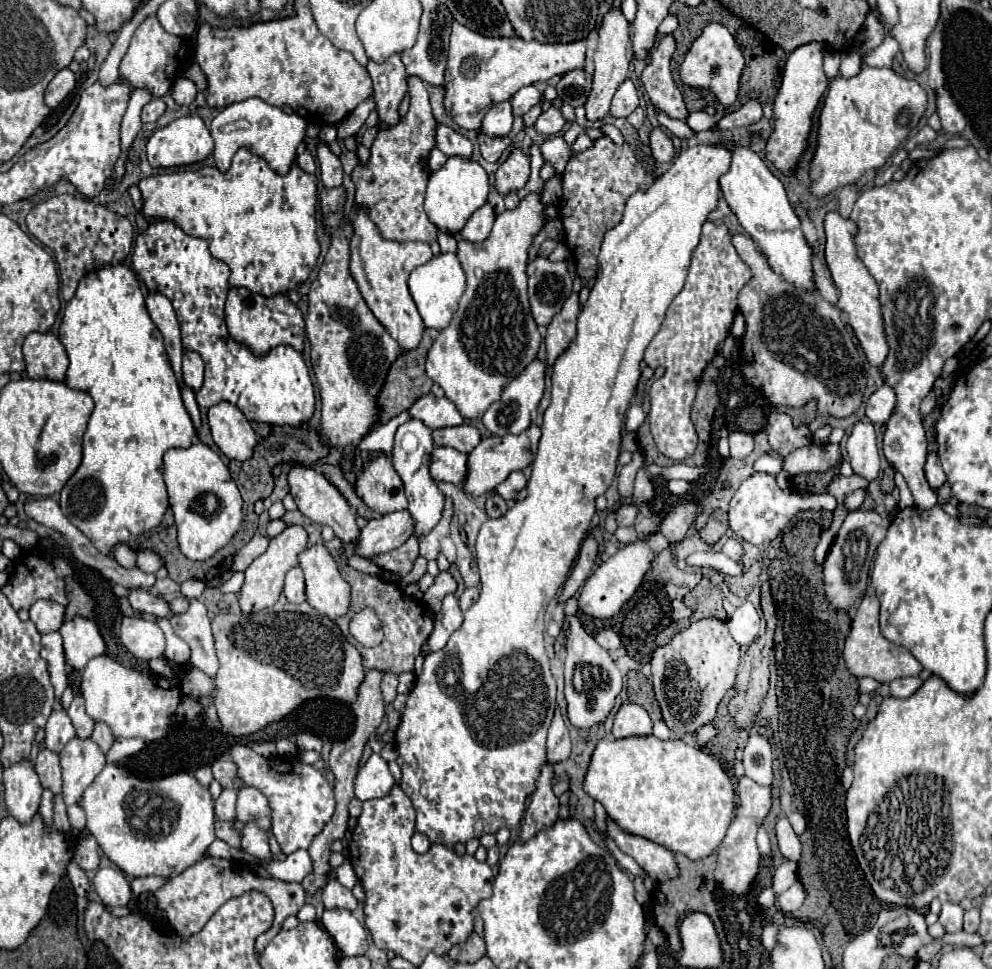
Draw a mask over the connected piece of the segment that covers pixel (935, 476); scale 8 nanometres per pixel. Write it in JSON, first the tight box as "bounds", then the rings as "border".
{"bounds":[924,453,946,489],"border":[[[936,453],[928,455],[926,465],[924,465],[924,473],[926,473],[926,479],[928,479],[930,487],[934,487],[934,489],[938,489],[946,481],[946,475],[942,471],[942,465],[940,465],[940,459],[938,459]]]}

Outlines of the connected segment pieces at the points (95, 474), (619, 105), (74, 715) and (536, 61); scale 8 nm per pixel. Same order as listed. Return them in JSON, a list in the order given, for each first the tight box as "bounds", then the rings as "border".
[{"bounds":[60,265,196,553],"border":[[[106,265],[106,267],[100,267],[100,269],[94,269],[92,273],[84,275],[78,283],[78,289],[74,293],[74,297],[64,305],[64,317],[62,317],[62,323],[60,323],[60,343],[66,347],[66,353],[68,353],[68,359],[70,359],[70,365],[68,365],[68,371],[66,371],[66,385],[72,387],[72,389],[80,389],[80,391],[86,391],[92,399],[94,399],[94,411],[90,415],[90,421],[88,421],[88,429],[84,433],[84,459],[80,463],[80,467],[76,469],[76,473],[70,477],[70,481],[64,485],[62,489],[62,497],[60,497],[60,507],[62,507],[62,513],[68,517],[68,521],[72,521],[72,525],[76,525],[90,541],[92,545],[100,551],[100,553],[108,553],[112,551],[112,547],[120,541],[130,541],[130,539],[136,539],[140,533],[156,527],[160,521],[162,521],[162,515],[168,507],[168,497],[166,497],[166,485],[164,485],[164,479],[162,479],[162,455],[166,449],[170,447],[188,447],[192,445],[192,441],[196,439],[196,429],[192,425],[192,419],[182,403],[182,395],[180,395],[180,385],[178,385],[178,379],[172,371],[172,365],[170,365],[170,359],[166,355],[166,349],[164,349],[164,339],[162,339],[162,333],[158,331],[158,327],[152,323],[146,307],[144,307],[144,297],[142,297],[142,291],[140,291],[140,283],[138,283],[138,277],[134,271],[130,271],[126,265]]]},{"bounds":[610,79,639,119],"border":[[[626,79],[626,81],[618,87],[618,91],[616,91],[614,99],[612,99],[610,115],[616,117],[616,119],[618,119],[618,117],[628,117],[638,106],[639,97],[637,89],[634,89],[634,83],[632,83],[630,79]]]},{"bounds":[68,695,94,737],"border":[[[76,695],[70,709],[68,709],[68,715],[76,727],[76,735],[78,737],[90,737],[92,735],[92,729],[94,729],[94,719],[86,713],[84,709],[84,697],[82,695]]]},{"bounds":[444,21,586,131],"border":[[[454,21],[452,23],[452,35],[450,35],[448,65],[446,65],[444,74],[444,91],[446,91],[444,105],[446,105],[446,111],[458,127],[480,131],[482,119],[488,113],[488,109],[492,109],[494,105],[510,99],[520,87],[532,85],[536,81],[548,81],[554,75],[564,75],[572,69],[582,67],[584,65],[584,47],[586,47],[586,41],[576,41],[576,43],[568,43],[568,45],[556,45],[556,43],[542,45],[538,41],[522,41],[520,37],[486,37],[486,35],[470,31],[462,23]]]}]

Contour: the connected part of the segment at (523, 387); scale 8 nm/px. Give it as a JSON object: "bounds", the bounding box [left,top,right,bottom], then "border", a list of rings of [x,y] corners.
{"bounds":[482,357,548,437],"border":[[[536,357],[532,363],[528,363],[528,367],[516,379],[512,379],[508,385],[504,385],[502,397],[496,403],[492,403],[482,417],[486,429],[492,435],[500,435],[500,437],[506,435],[506,433],[516,435],[516,433],[522,433],[524,429],[530,427],[530,423],[534,421],[534,417],[538,413],[538,403],[540,403],[542,393],[544,393],[546,369],[548,369],[548,365]]]}

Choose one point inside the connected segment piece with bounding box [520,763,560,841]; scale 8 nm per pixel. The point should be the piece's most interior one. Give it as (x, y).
(543, 808)

